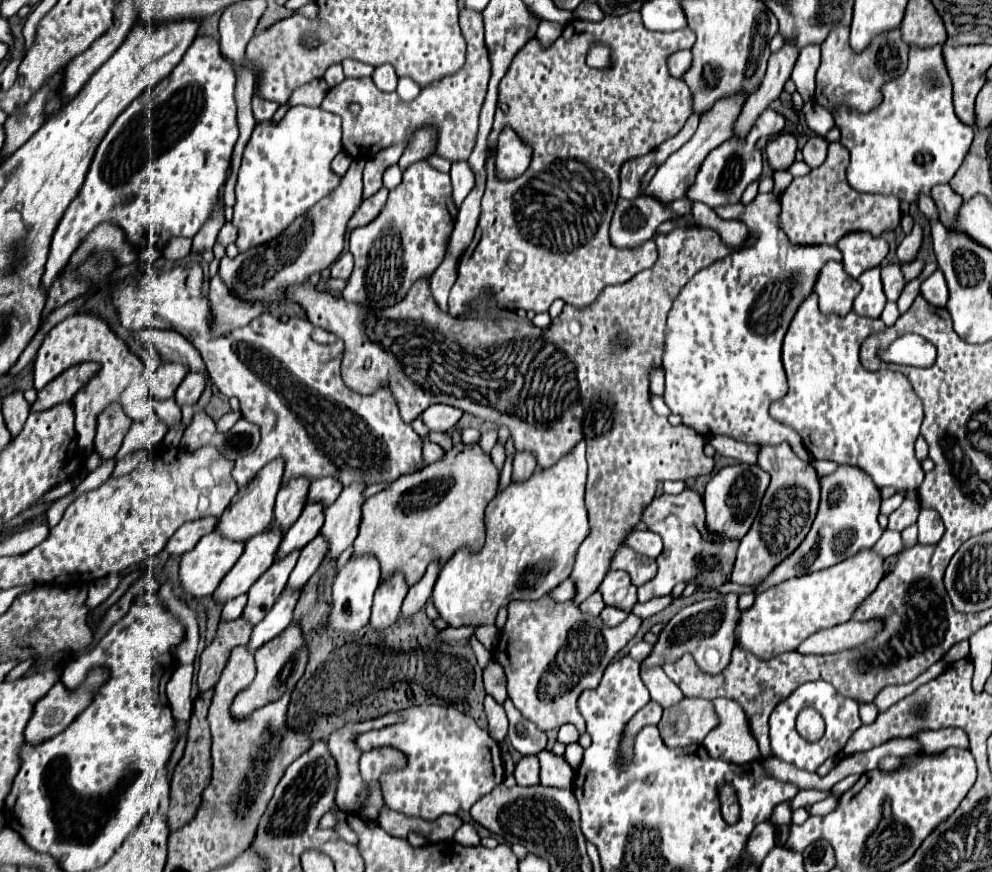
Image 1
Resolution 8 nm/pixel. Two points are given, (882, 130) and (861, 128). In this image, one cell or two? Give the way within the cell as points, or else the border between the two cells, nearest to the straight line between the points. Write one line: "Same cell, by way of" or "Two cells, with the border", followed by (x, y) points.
Same cell, by way of (870, 130)

